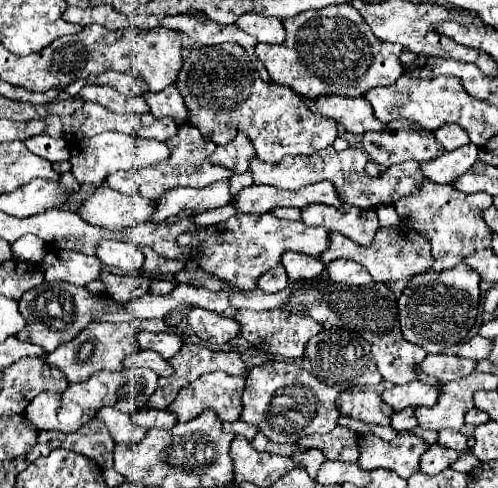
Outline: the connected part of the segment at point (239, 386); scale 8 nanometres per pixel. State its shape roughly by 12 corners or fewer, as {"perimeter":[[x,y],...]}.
{"perimeter":[[202,374],[168,406],[180,422],[214,410],[224,422],[242,412],[244,376]]}

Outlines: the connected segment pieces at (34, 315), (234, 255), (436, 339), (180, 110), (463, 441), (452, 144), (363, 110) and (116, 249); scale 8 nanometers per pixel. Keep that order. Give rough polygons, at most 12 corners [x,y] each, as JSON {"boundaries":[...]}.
{"boundaries":[[[66,280],[18,300],[20,340],[54,352],[94,320],[132,320],[108,294]],[[234,214],[180,234],[194,262],[256,290],[284,252],[318,256],[326,228]],[[412,276],[398,298],[404,338],[440,354],[468,338],[480,276]],[[178,88],[144,94],[156,118],[188,120]],[[454,430],[438,432],[438,444],[468,452],[468,438]],[[444,124],[434,136],[444,150],[456,150],[470,142],[458,124]],[[318,98],[314,114],[342,124],[350,134],[382,130],[362,98]],[[120,240],[98,244],[96,256],[106,266],[140,272],[144,254]]]}

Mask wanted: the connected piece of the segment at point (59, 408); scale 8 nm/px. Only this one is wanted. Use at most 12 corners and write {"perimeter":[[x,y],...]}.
{"perimeter":[[146,368],[100,370],[40,392],[26,408],[38,430],[76,432],[102,406],[134,414],[156,390]]}

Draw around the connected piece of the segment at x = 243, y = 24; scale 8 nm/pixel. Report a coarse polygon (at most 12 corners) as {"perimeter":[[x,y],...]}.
{"perimeter":[[242,14],[234,24],[264,44],[284,42],[282,22]]}

